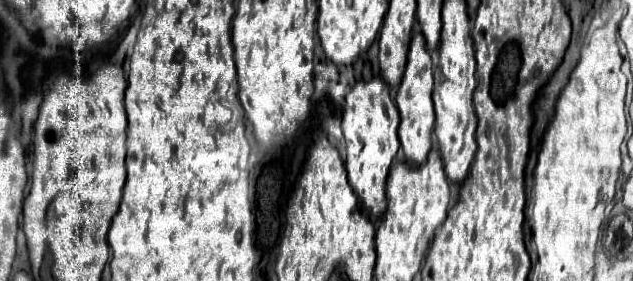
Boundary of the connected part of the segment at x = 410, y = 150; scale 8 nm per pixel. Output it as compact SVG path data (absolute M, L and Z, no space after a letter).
M414 34L410 52L408 52L408 64L402 78L402 84L396 92L396 104L400 112L400 126L398 126L398 138L400 148L404 152L404 158L412 166L420 166L432 148L432 128L436 122L434 116L434 104L432 104L432 60L426 50L422 34Z

